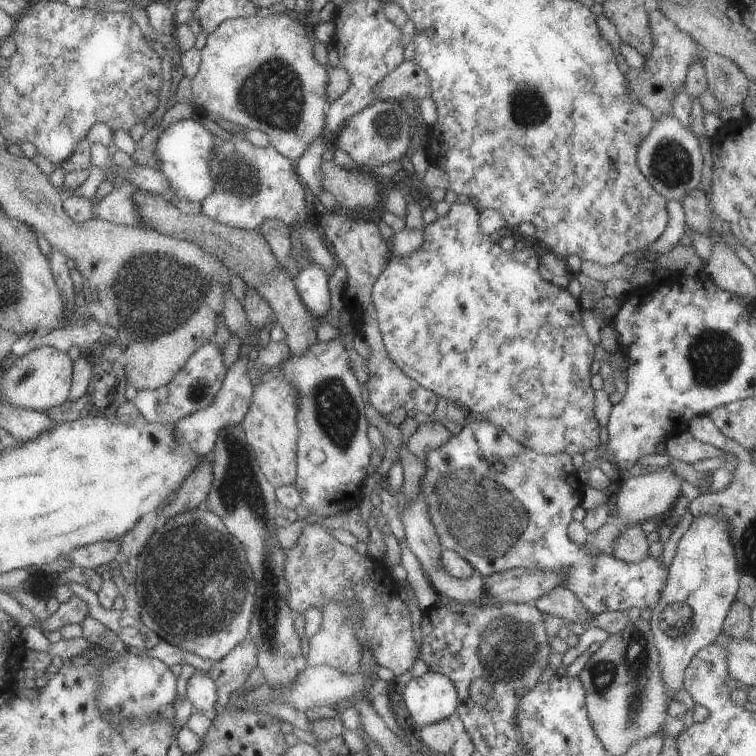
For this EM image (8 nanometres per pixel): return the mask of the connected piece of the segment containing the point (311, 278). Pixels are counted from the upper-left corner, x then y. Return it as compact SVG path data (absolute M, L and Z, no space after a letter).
M311 261L304 270L298 273L295 281L298 294L308 308L308 312L317 320L323 320L331 310L329 277L322 266Z

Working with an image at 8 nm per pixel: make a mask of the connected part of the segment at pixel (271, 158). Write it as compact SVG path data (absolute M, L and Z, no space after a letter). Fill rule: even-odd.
M236 135L233 140L225 142L217 138L218 146L216 156L213 158L213 165L210 166L210 174L217 181L214 192L204 198L202 202L202 213L208 218L216 220L232 229L254 230L260 228L266 220L278 220L284 222L286 226L292 227L294 224L304 222L306 218L313 215L313 207L310 202L309 193L301 182L297 174L296 163L278 153L274 146L258 148L252 142Z

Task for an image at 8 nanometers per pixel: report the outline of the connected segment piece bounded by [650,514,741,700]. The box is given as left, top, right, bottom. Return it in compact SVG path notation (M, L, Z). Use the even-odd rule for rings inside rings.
M704 514L695 518L684 533L677 547L676 554L669 566L669 577L662 589L659 603L651 610L651 629L660 655L663 681L667 688L667 697L672 697L683 688L686 667L696 652L712 645L723 632L723 624L735 601L741 578L733 542L730 538L729 522L724 518L714 518Z

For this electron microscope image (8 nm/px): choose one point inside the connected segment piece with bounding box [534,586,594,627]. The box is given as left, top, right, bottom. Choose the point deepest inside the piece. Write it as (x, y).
(561, 602)

